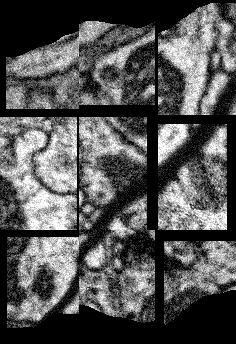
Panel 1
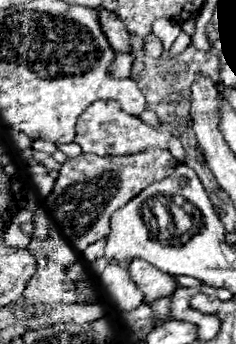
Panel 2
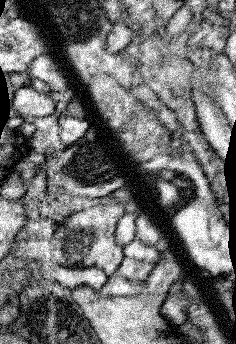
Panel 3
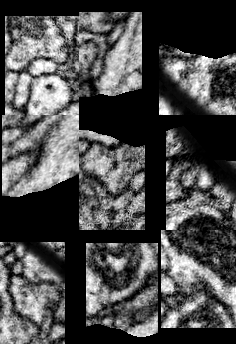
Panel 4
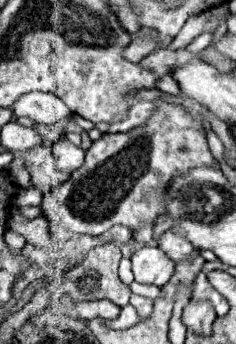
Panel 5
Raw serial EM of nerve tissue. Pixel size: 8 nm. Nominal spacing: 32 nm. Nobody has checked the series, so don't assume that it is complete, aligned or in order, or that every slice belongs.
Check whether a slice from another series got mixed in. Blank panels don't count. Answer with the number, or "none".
none

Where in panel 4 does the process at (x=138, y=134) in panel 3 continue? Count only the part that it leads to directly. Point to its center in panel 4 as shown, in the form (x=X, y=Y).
(x=209, y=245)

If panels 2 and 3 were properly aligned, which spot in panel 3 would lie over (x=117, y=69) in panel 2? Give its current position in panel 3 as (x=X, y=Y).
(x=116, y=41)

